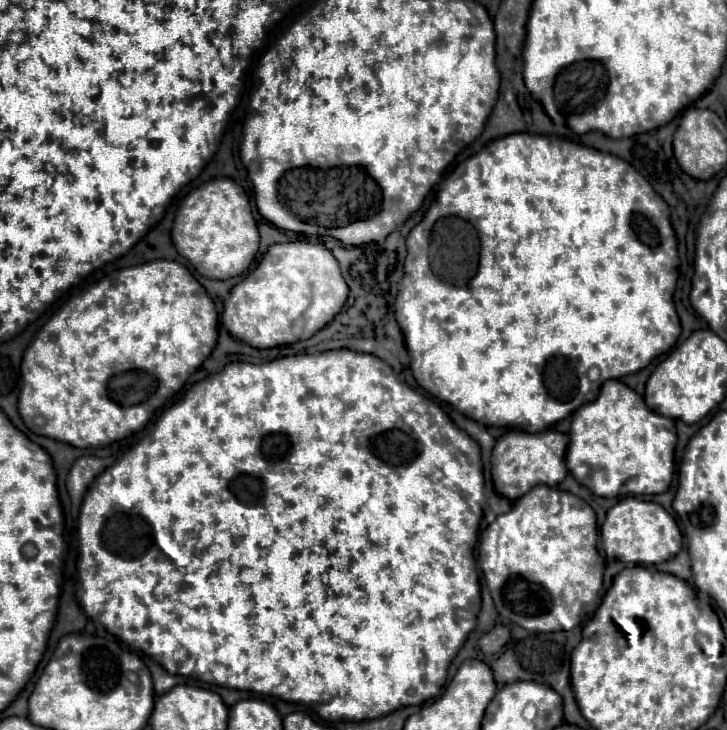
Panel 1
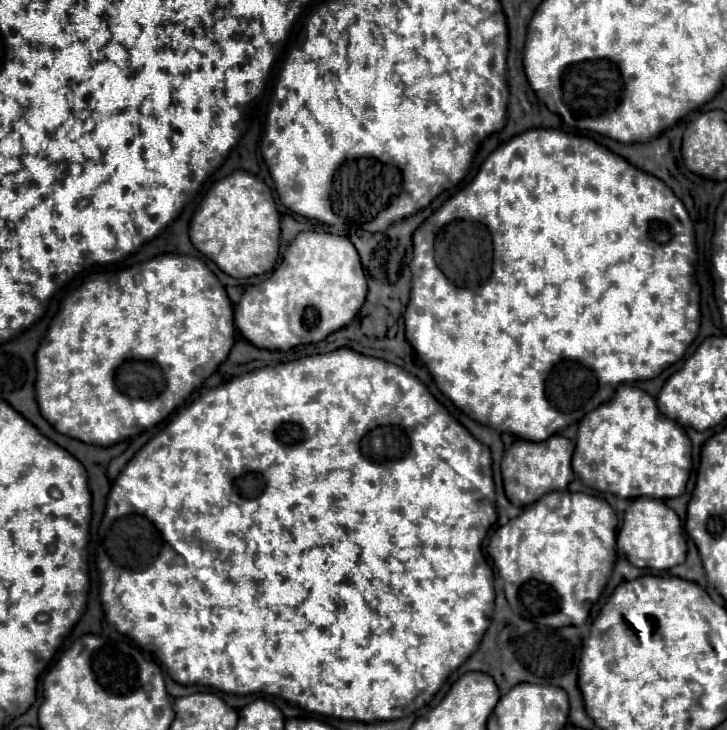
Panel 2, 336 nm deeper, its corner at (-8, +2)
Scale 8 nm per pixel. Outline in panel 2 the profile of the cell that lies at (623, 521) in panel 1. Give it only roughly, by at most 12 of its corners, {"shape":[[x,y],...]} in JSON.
{"shape":[[641,496],[625,511],[617,549],[635,567],[685,561],[681,521]]}

